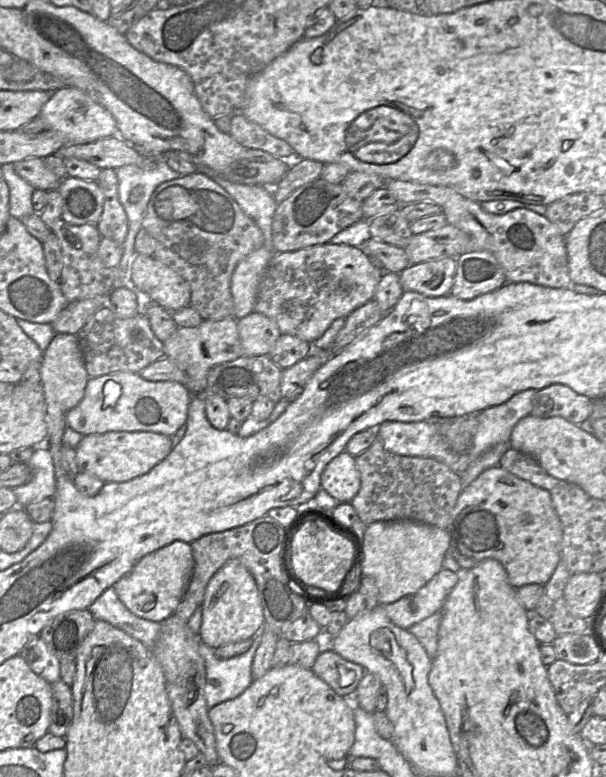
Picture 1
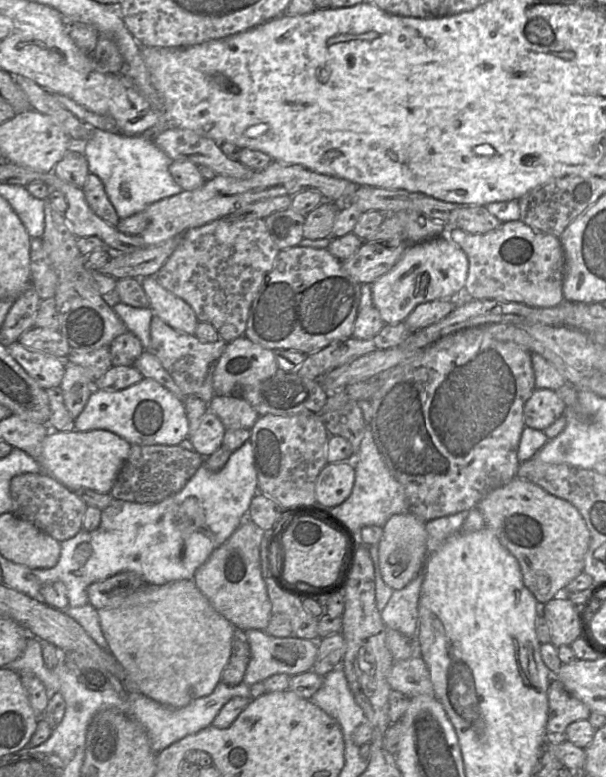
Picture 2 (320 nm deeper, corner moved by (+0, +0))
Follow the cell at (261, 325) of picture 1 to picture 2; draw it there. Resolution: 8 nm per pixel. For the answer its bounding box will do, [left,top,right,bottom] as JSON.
[213,336,279,396]

